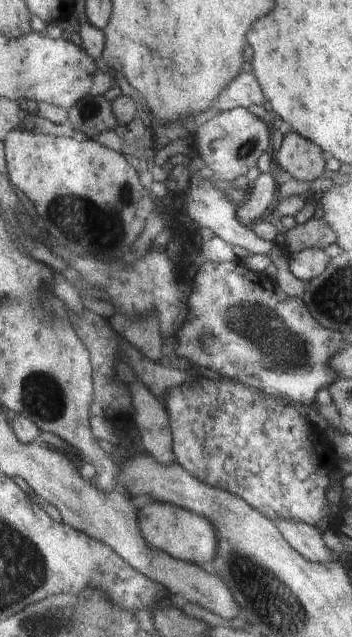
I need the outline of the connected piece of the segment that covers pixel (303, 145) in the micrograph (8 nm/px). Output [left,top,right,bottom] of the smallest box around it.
[277,128,326,181]

